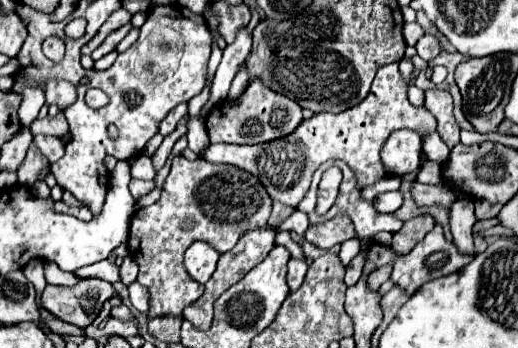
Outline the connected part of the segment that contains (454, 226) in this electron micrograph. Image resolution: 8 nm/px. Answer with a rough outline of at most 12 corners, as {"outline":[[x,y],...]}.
{"outline":[[457,199],[449,207],[453,243],[473,253],[473,203]]}

